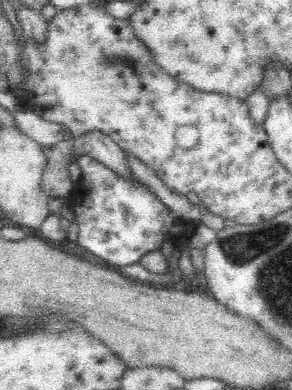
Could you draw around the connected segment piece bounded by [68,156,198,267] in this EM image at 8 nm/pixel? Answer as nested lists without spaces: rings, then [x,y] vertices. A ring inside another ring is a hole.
[[[80,156],[76,160],[82,177],[68,201],[78,224],[76,243],[82,248],[106,262],[124,267],[136,264],[148,252],[161,251],[164,243],[172,243],[178,250],[185,246],[198,221],[176,219],[160,198],[134,175],[121,178],[90,156]]]

